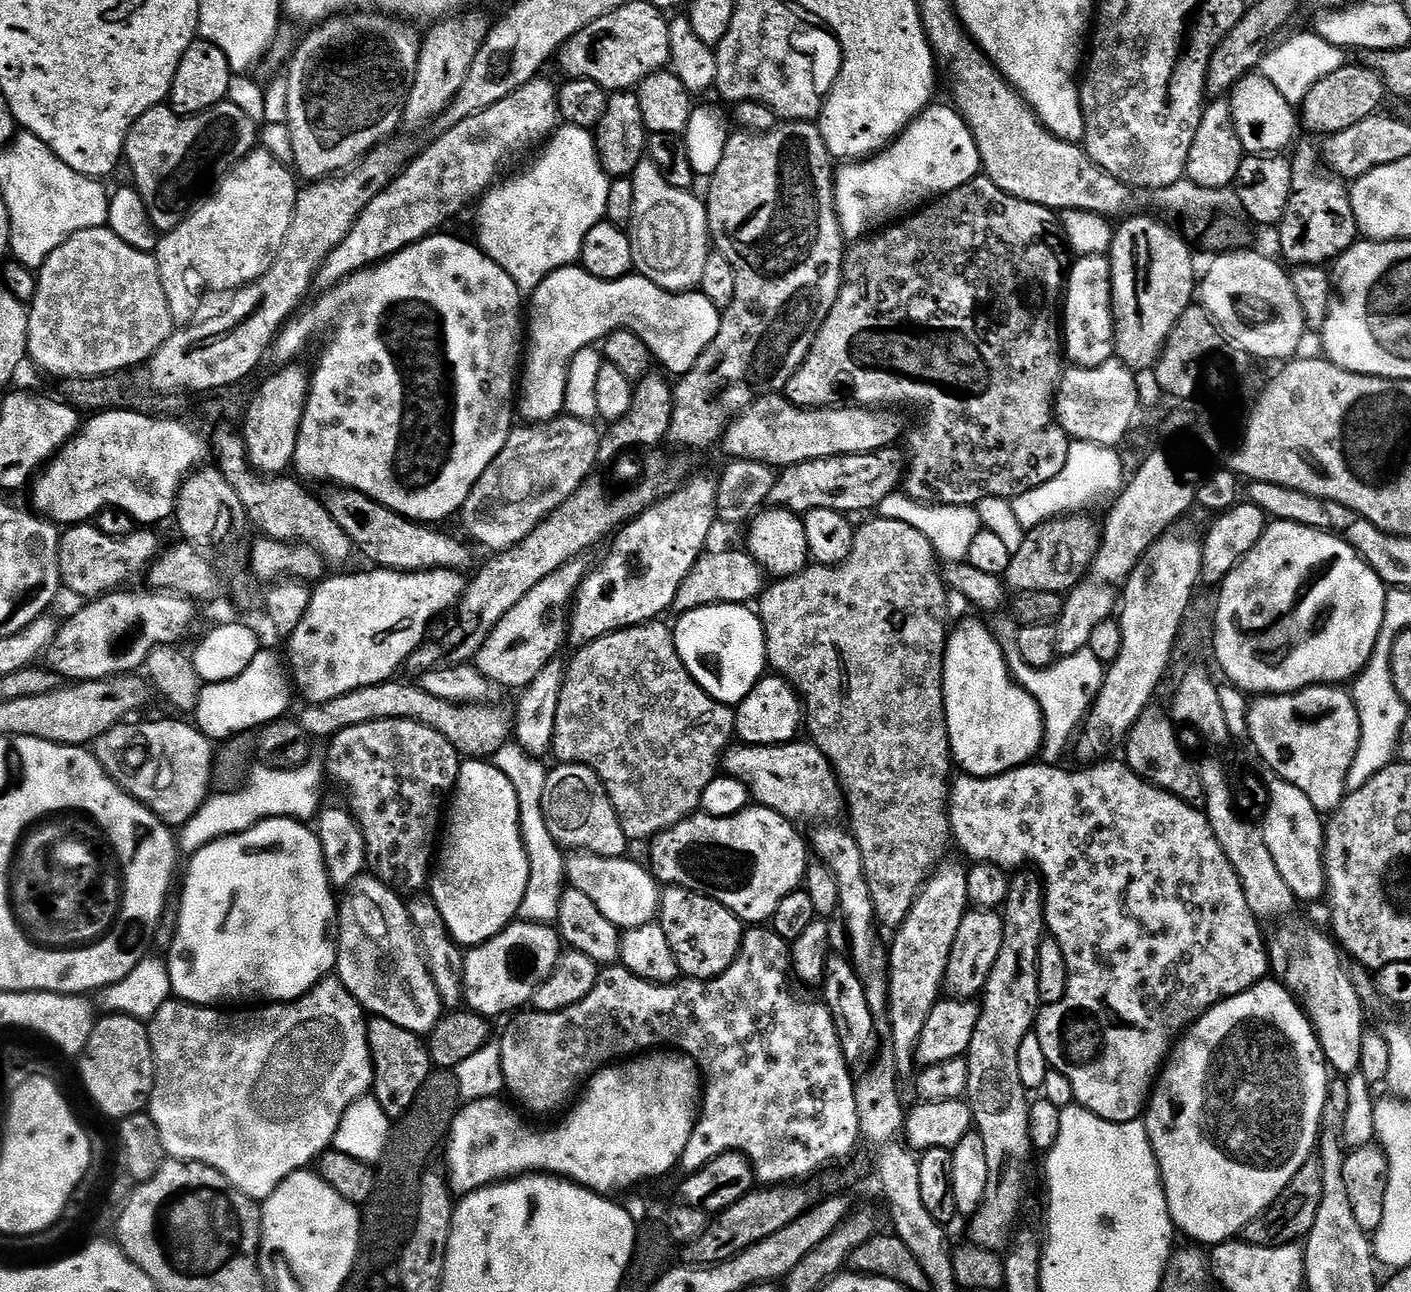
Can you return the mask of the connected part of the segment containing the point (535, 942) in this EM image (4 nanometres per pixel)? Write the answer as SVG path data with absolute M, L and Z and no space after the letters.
M523 918L512 921L494 939L467 949L464 1000L471 1011L495 1018L508 1011L523 1009L531 1003L538 986L556 969L564 950L561 933L553 925L541 926L536 921Z

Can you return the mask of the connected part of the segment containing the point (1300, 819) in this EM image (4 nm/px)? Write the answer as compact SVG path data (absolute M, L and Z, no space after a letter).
M1274 778L1268 784L1266 822L1262 825L1264 843L1288 884L1293 897L1316 900L1326 892L1325 845L1326 824L1310 798L1300 788L1281 778Z

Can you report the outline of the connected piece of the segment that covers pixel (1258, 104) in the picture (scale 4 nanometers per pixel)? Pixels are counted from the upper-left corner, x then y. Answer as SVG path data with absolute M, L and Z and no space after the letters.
M1263 74L1244 76L1236 84L1230 103L1236 133L1240 135L1240 140L1249 153L1280 154L1283 153L1280 152L1283 148L1293 147L1292 139L1296 136L1296 124L1298 128L1298 112L1270 78Z

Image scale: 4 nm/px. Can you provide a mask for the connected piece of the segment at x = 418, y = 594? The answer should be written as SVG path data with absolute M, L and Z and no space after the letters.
M439 566L421 568L418 572L400 572L398 568L381 568L371 569L372 572L362 572L360 574L338 574L329 575L321 579L312 591L310 606L307 607L306 614L303 615L302 621L292 631L288 638L290 643L290 658L288 664L292 673L292 681L295 689L300 691L309 699L311 703L324 703L340 697L342 694L353 692L356 689L362 689L366 686L384 683L393 679L397 673L396 670L405 662L411 659L413 653L423 644L432 623L445 612L454 608L457 601L464 595L467 588L467 577L462 576L459 569L450 566Z

